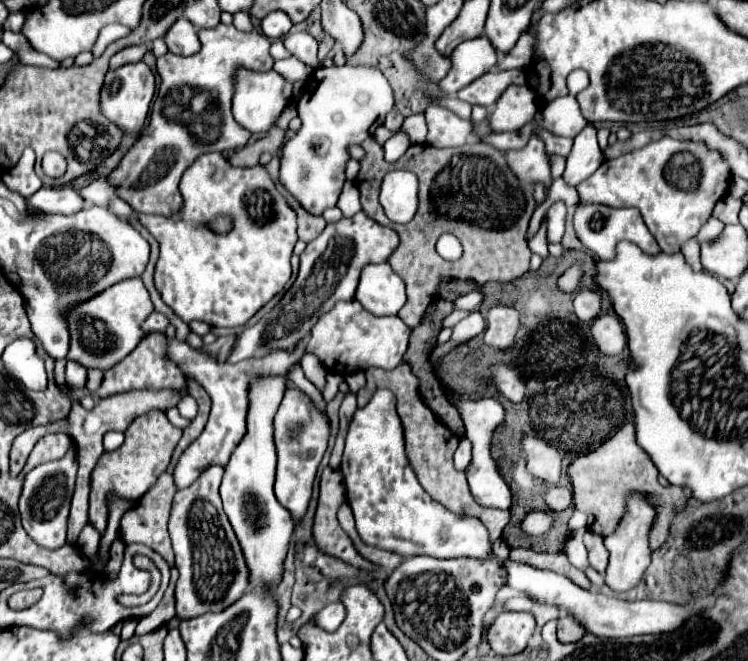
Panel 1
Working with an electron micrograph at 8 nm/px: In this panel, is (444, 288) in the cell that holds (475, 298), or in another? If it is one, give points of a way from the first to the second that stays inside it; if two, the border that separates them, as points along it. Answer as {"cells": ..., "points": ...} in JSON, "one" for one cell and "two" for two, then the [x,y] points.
{"cells":"two","points":[[453,302],[456,301],[461,295],[466,295],[467,293],[474,291],[477,287]]}

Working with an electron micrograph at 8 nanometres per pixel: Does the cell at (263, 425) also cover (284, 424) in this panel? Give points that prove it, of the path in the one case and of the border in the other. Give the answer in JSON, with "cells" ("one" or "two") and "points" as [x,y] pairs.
{"cells":"two","points":[[286,389],[273,419],[274,444],[277,447],[274,492],[277,496],[277,501],[281,504]]}

